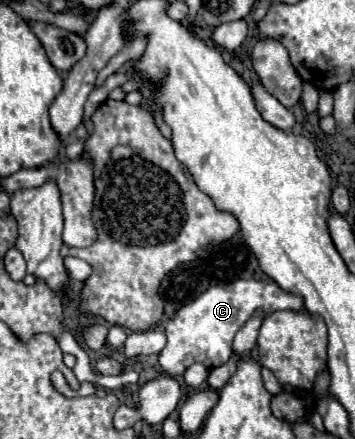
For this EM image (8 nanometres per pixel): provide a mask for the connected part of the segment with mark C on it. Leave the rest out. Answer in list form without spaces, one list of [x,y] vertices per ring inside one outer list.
[[[236,279],[213,284],[202,295],[180,307],[176,315],[166,323],[168,343],[158,353],[160,369],[172,377],[180,377],[190,363],[202,363],[208,369],[224,365],[230,357],[236,331],[250,319],[256,309],[264,309],[266,313],[282,309],[302,311],[304,299],[280,289],[278,283],[270,279]]]

